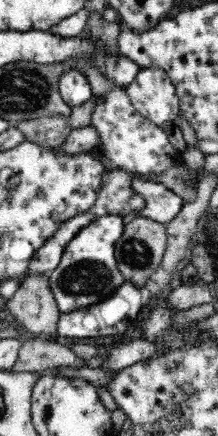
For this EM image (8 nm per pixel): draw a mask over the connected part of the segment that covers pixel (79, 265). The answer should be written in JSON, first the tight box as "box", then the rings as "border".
{"box":[49,215,126,315],"border":[[[113,215],[99,217],[79,231],[66,246],[62,261],[49,273],[49,286],[62,315],[108,299],[121,283],[125,283],[115,258],[115,245],[123,233],[126,220]]]}

